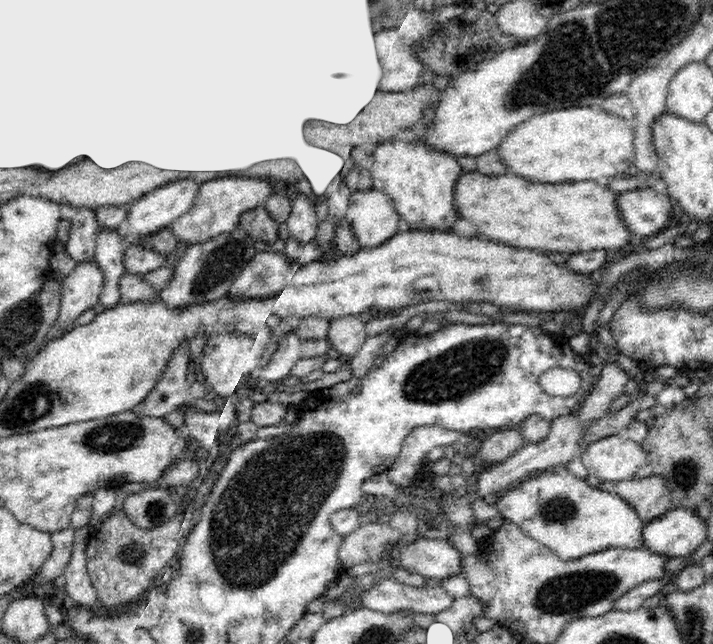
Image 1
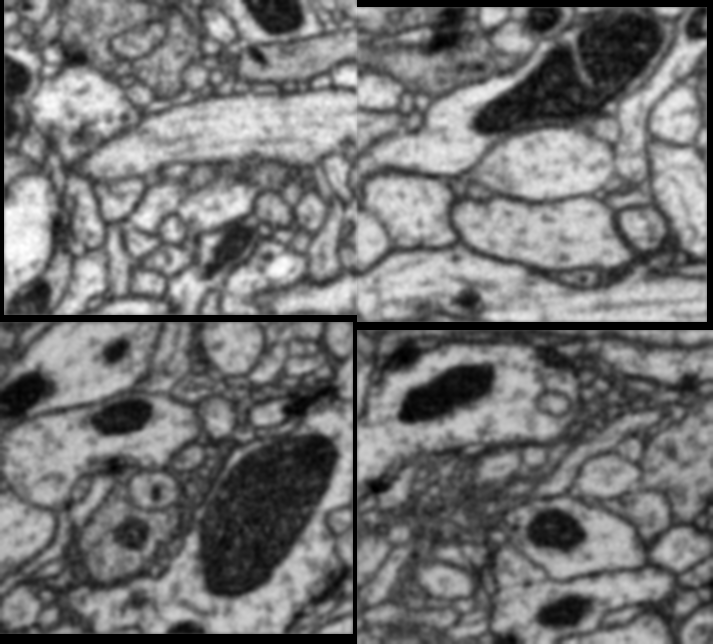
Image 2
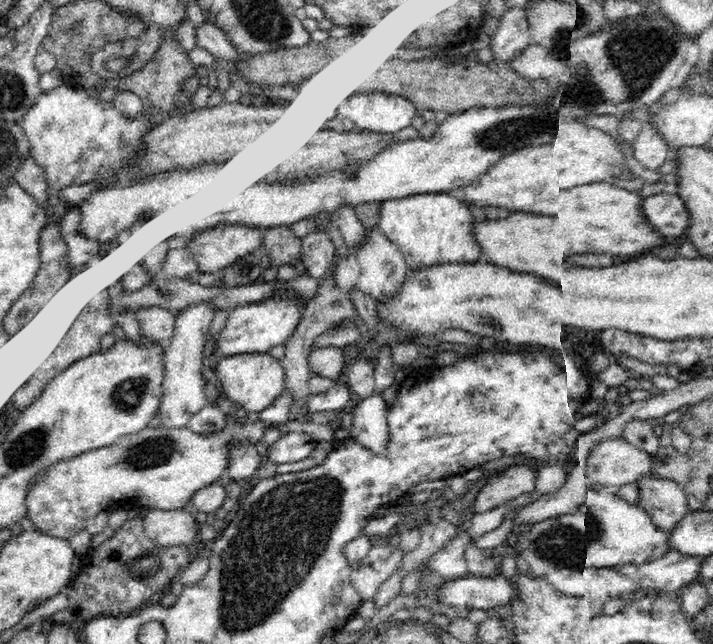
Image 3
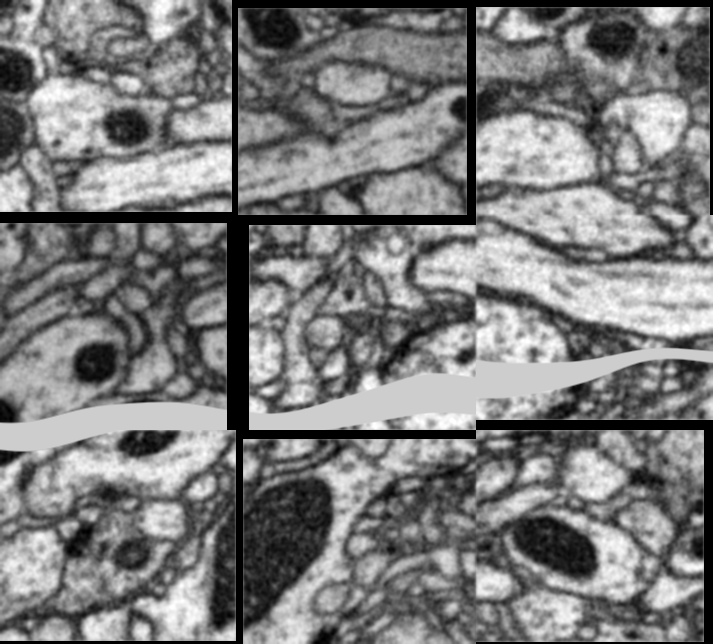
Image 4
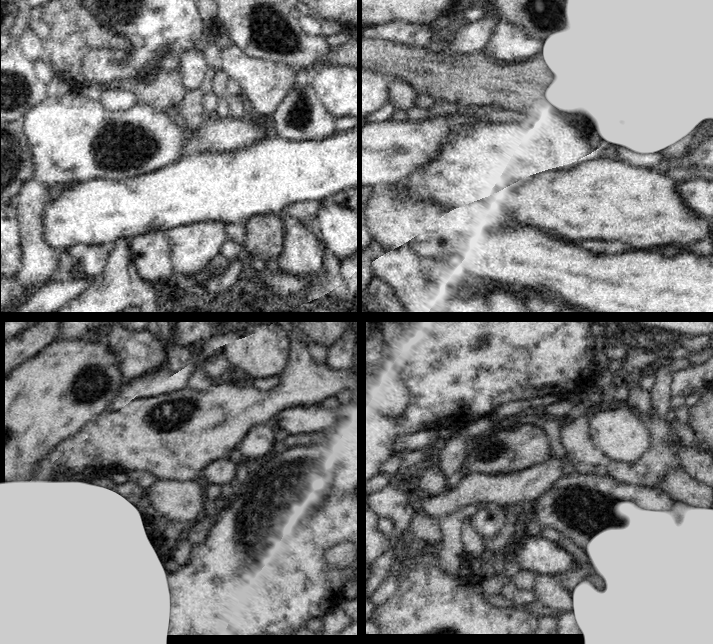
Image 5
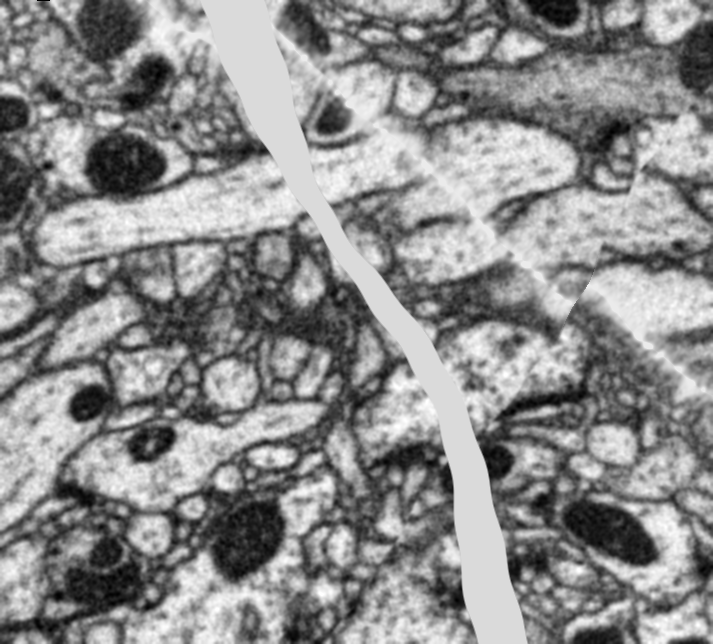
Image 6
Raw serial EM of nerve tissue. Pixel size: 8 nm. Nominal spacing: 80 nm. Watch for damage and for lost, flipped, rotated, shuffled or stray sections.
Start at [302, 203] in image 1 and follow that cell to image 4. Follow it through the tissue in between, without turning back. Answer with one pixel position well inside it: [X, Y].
[323, 237]

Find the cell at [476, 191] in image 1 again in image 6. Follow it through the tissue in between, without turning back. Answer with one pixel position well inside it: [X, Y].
[637, 211]

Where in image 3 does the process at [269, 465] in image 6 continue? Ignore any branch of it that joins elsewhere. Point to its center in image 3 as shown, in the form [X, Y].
[294, 447]

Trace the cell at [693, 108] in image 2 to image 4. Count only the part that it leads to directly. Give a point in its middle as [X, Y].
[659, 120]

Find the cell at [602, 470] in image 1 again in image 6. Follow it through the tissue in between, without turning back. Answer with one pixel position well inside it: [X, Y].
[616, 445]

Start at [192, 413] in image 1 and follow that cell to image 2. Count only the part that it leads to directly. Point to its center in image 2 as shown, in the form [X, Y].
[219, 415]

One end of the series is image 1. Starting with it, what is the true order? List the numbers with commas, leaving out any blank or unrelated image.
1, 2, 3, 4, 5, 6

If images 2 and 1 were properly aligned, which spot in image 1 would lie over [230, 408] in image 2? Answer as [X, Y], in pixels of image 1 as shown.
[239, 408]

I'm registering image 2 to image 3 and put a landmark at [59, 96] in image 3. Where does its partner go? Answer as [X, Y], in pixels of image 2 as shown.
[69, 82]

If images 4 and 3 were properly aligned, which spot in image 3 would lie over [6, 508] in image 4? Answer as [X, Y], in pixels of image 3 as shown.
[18, 518]

